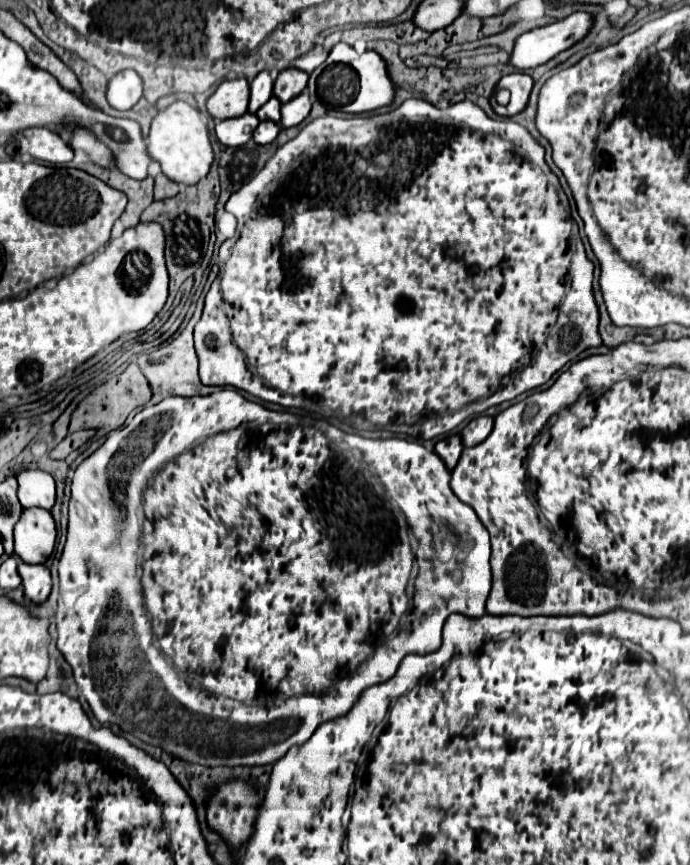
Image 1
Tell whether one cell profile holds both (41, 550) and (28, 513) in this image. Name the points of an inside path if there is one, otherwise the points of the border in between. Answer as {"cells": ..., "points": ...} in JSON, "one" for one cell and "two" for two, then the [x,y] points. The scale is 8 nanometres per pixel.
{"cells":"one","points":[[31,531]]}

